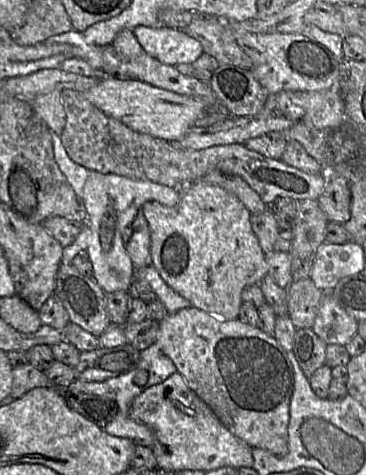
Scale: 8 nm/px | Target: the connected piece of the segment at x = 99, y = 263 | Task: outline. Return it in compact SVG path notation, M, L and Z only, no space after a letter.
M90 171L82 196L82 204L86 209L91 230L87 253L92 263L92 278L105 293L128 291L134 279L134 266L126 252L122 232L131 226L141 206L147 201L157 201L173 207L179 203L180 198L179 188Z

